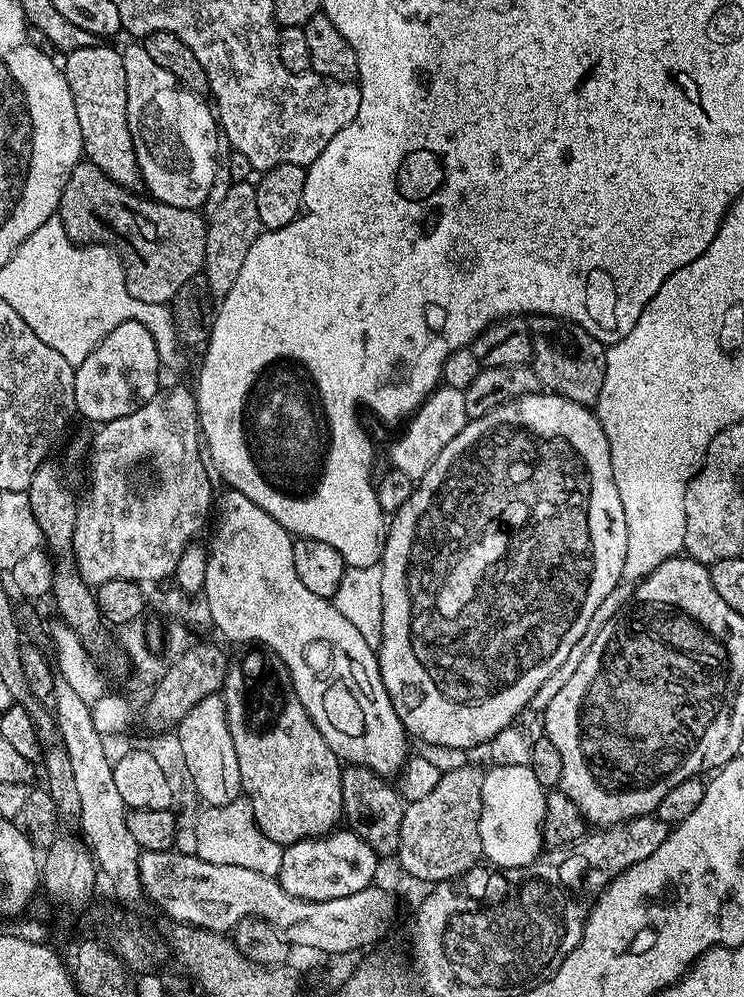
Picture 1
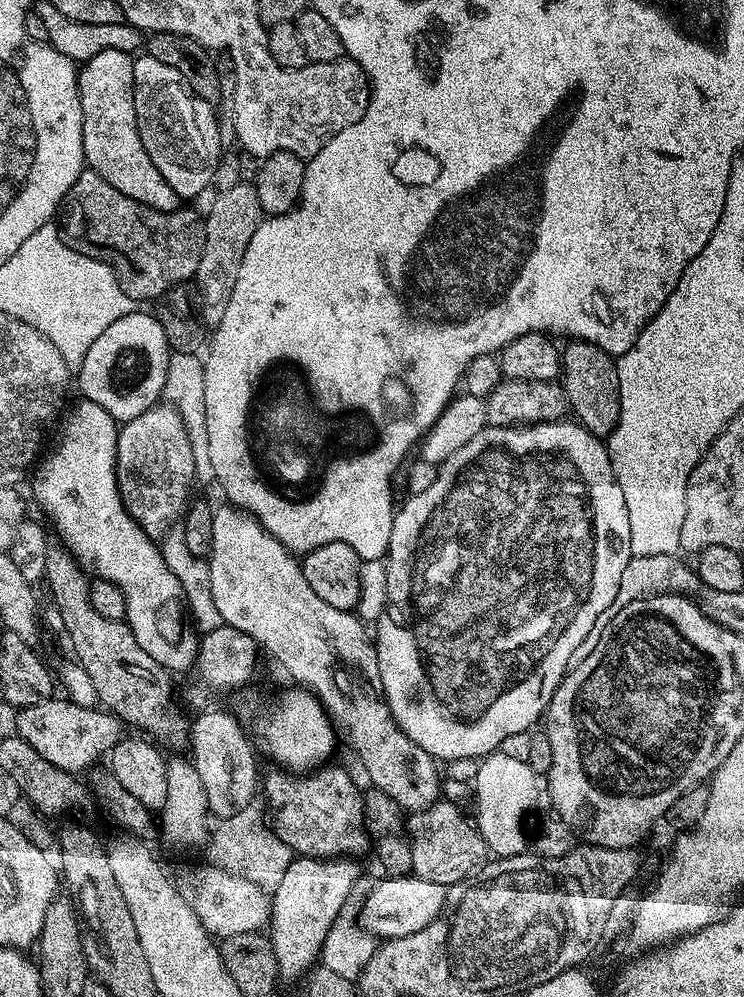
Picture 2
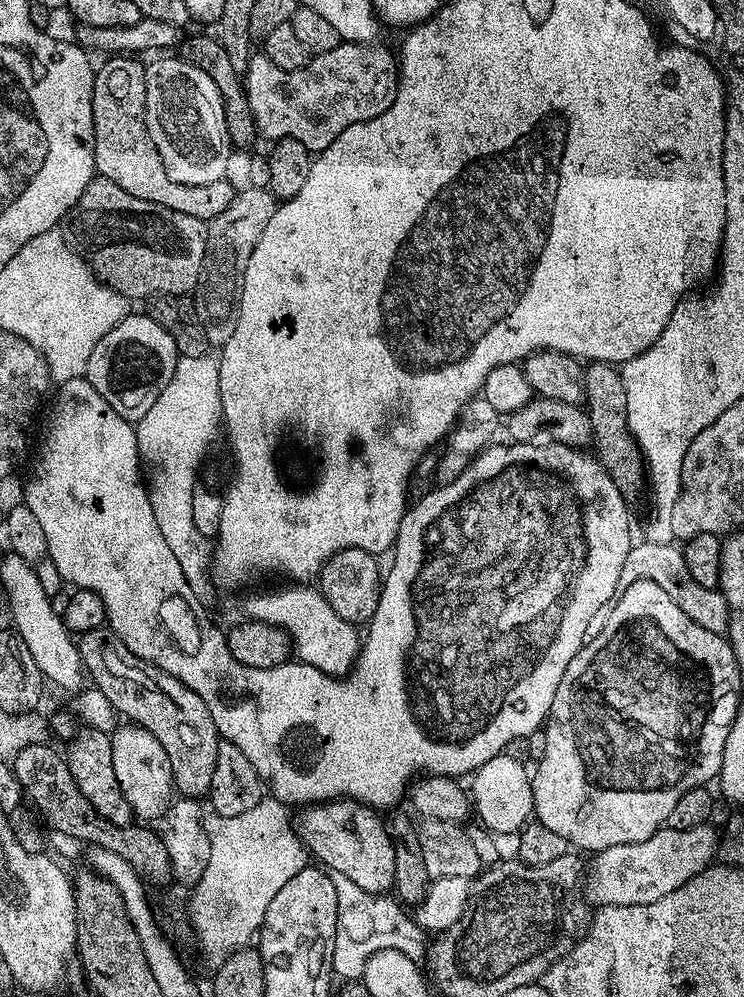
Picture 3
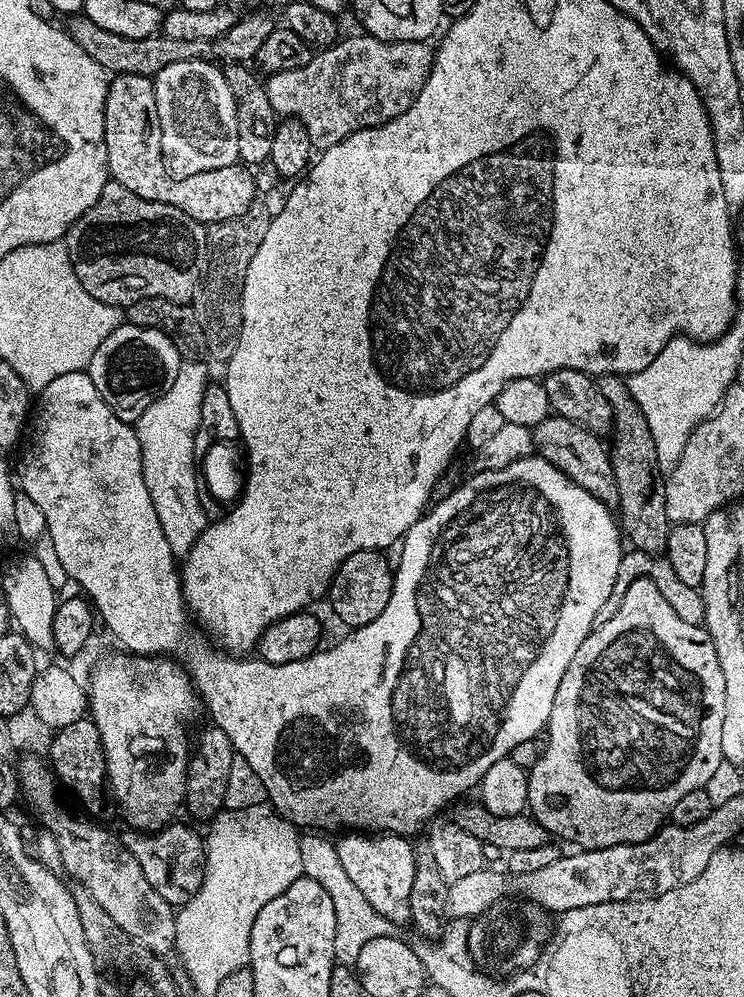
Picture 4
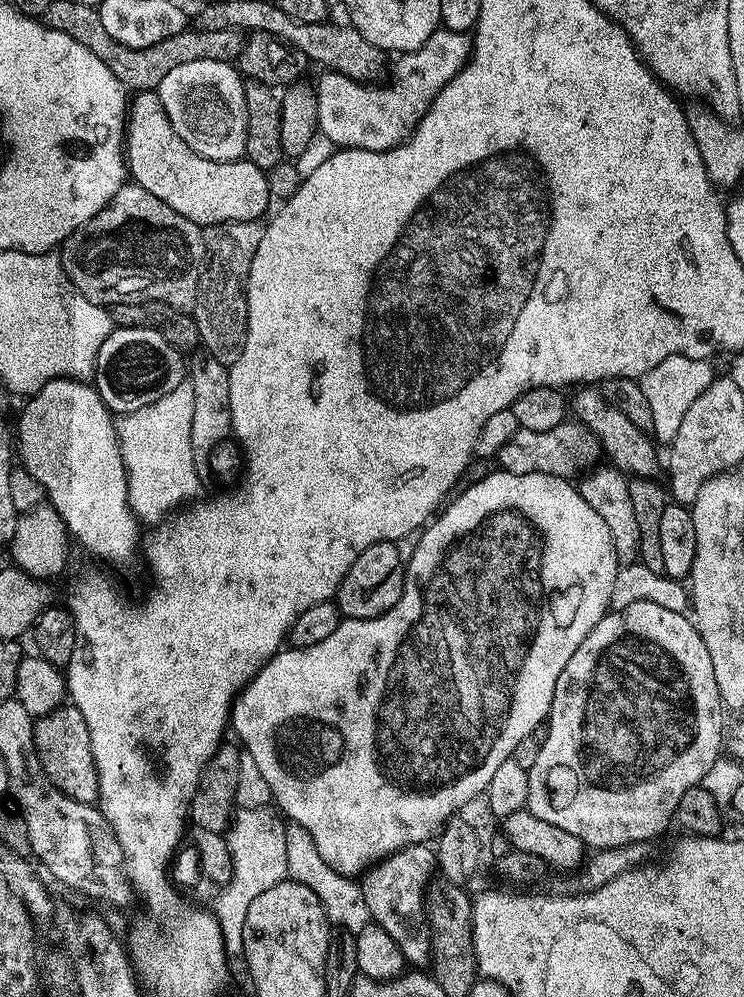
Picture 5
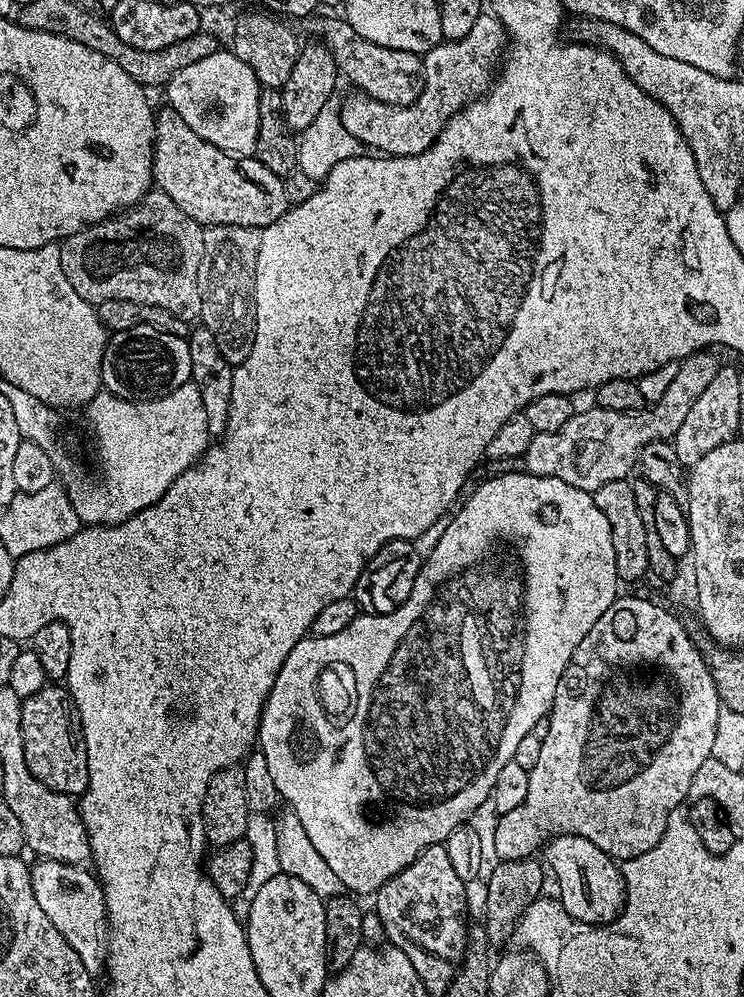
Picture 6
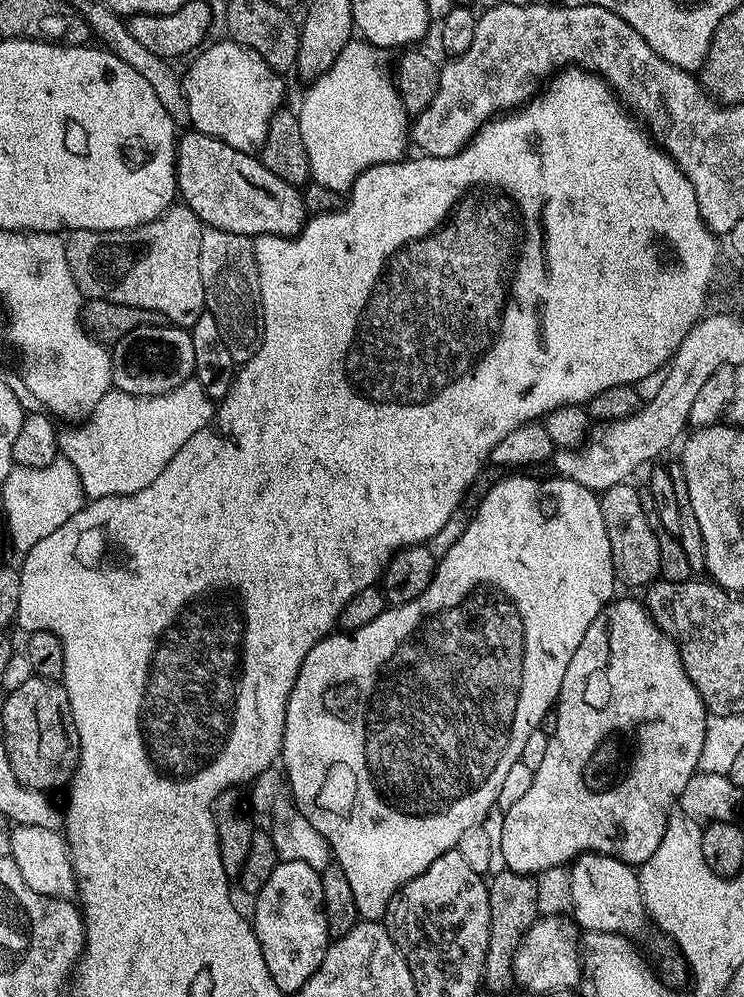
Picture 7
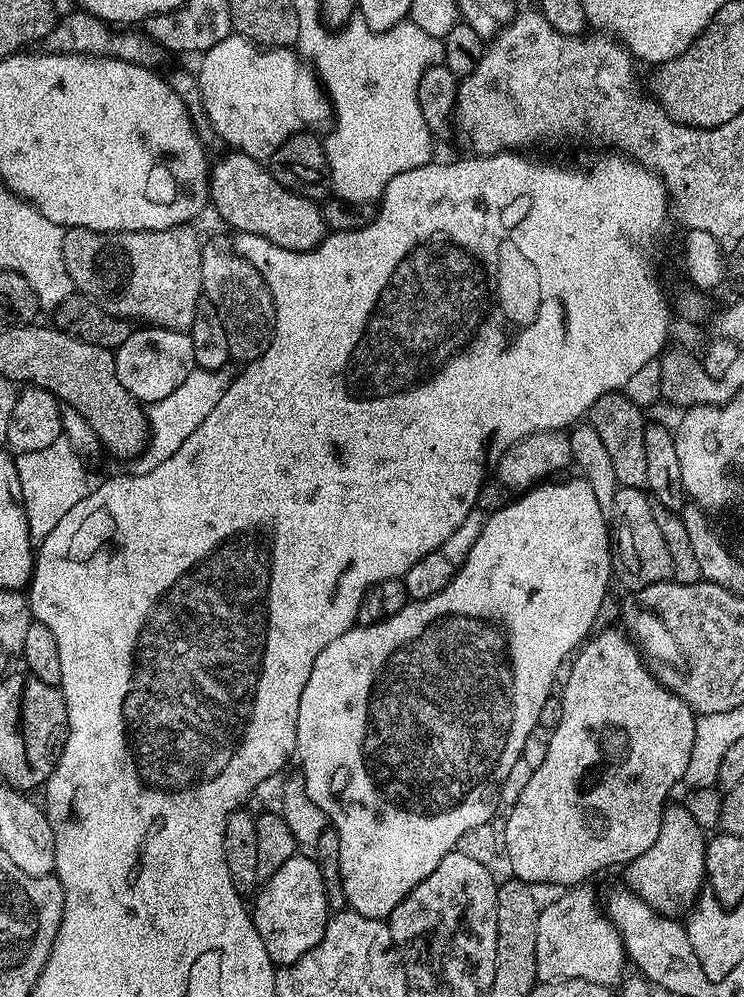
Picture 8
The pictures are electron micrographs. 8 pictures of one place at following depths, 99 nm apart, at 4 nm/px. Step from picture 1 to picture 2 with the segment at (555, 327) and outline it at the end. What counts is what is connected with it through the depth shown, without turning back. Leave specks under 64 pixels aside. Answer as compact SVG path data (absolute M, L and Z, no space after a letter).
M572 340L562 348L562 387L568 407L575 419L584 425L584 429L594 435L607 438L616 428L620 413L620 395L618 394L618 374L616 360L606 350L594 346L585 340Z

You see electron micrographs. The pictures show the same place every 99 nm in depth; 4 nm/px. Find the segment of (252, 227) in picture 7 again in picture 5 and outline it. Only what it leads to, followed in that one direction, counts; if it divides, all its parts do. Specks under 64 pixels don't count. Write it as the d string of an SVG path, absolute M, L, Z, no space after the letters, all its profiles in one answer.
M159 91L137 92L131 97L126 113L126 172L131 183L150 190L154 198L166 202L170 210L178 210L182 218L201 226L230 224L233 220L246 222L260 220L268 208L268 180L265 169L254 166L246 158L238 160L211 160L202 158L170 126L170 118L160 101Z

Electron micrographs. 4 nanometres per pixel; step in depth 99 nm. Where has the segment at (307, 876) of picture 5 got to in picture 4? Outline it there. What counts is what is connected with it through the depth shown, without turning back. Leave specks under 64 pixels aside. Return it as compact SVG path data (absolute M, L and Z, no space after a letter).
M308 830L305 832L300 836L303 875L318 882L322 886L322 890L326 890L326 894L330 894L330 902L334 902L336 964L355 965L358 954L362 954L362 946L366 946L366 942L370 942L373 938L393 935L394 925L391 920L382 918L382 914L378 914L374 910L374 906L370 906L370 902L366 902L362 890L358 890L358 886L354 886L354 882L350 882L350 874L346 874L346 869L342 867L335 843L331 839L328 841L324 837L327 835L321 834L319 831Z

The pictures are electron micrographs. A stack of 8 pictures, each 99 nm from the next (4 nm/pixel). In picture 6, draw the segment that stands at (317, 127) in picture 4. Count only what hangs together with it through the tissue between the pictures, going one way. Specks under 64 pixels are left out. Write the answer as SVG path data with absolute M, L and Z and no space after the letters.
M482 14L470 34L461 40L444 40L423 53L424 82L413 104L383 104L363 94L352 94L342 107L346 130L365 149L386 156L417 156L427 152L442 130L465 104L483 96L493 83L506 52L504 24L495 14Z

